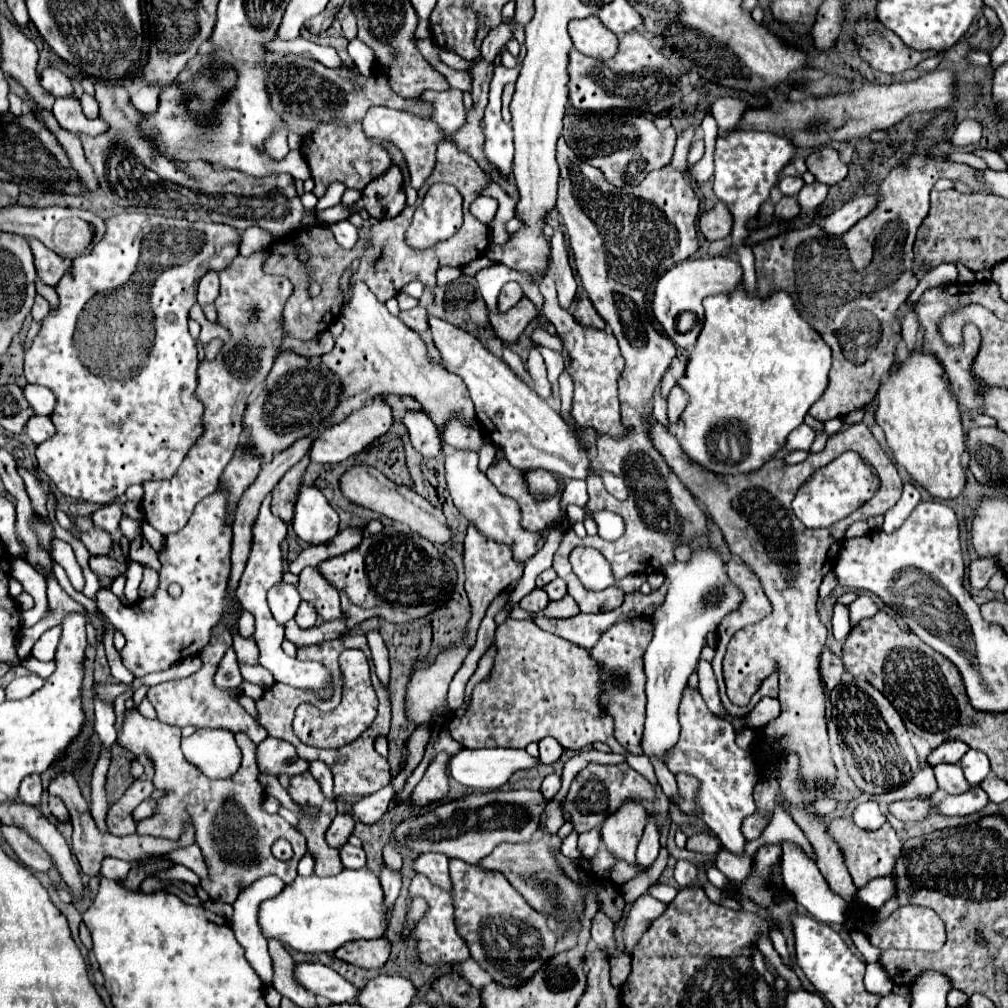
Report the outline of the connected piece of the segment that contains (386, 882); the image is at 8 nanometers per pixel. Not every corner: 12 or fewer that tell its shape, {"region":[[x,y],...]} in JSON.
{"region":[[383,868],[379,880],[391,912],[399,898],[401,876]]}

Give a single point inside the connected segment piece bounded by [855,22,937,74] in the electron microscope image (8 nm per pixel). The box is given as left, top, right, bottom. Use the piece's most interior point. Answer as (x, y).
(880, 47)

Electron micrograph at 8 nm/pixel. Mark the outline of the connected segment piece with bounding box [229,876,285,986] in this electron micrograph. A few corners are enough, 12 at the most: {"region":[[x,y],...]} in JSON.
{"region":[[275,876],[247,886],[229,920],[245,958],[267,986],[273,968],[257,924],[263,900],[285,882]]}

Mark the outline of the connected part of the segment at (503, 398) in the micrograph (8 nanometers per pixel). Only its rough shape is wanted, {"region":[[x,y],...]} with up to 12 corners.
{"region":[[429,316],[483,434],[515,468],[587,478],[559,412],[477,338]]}

